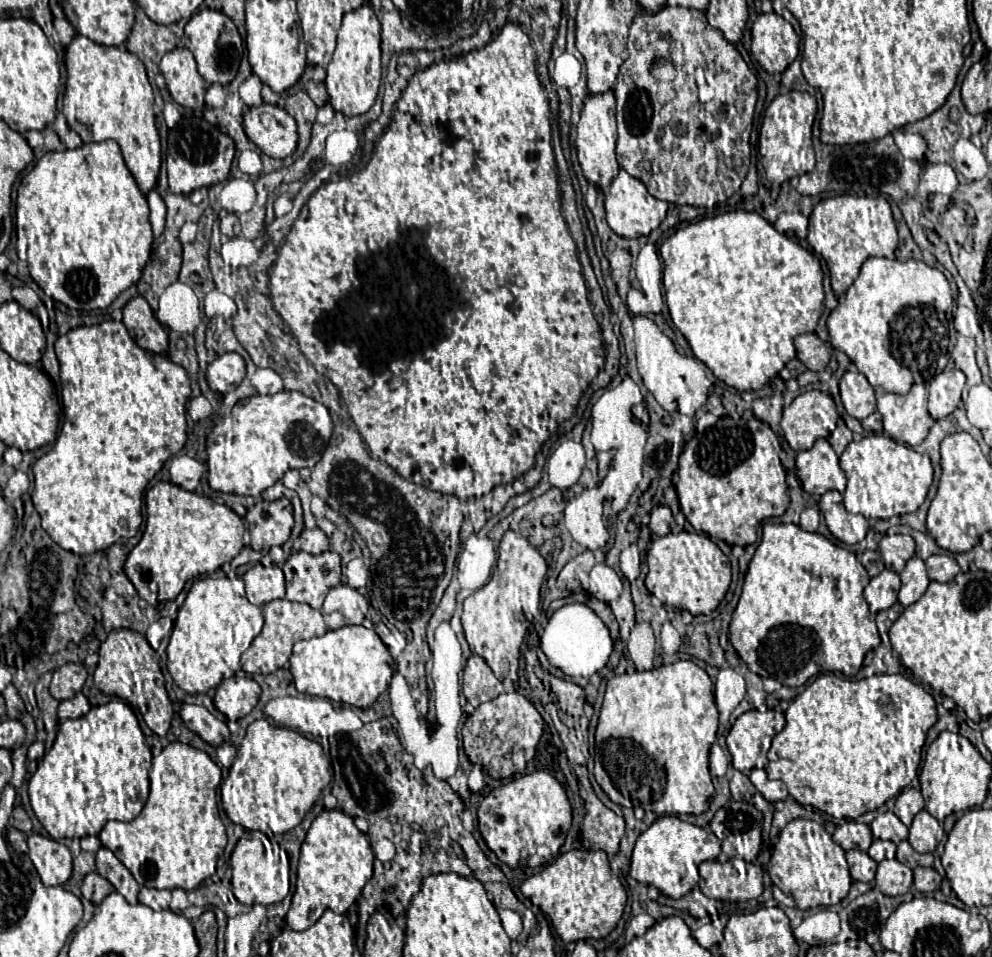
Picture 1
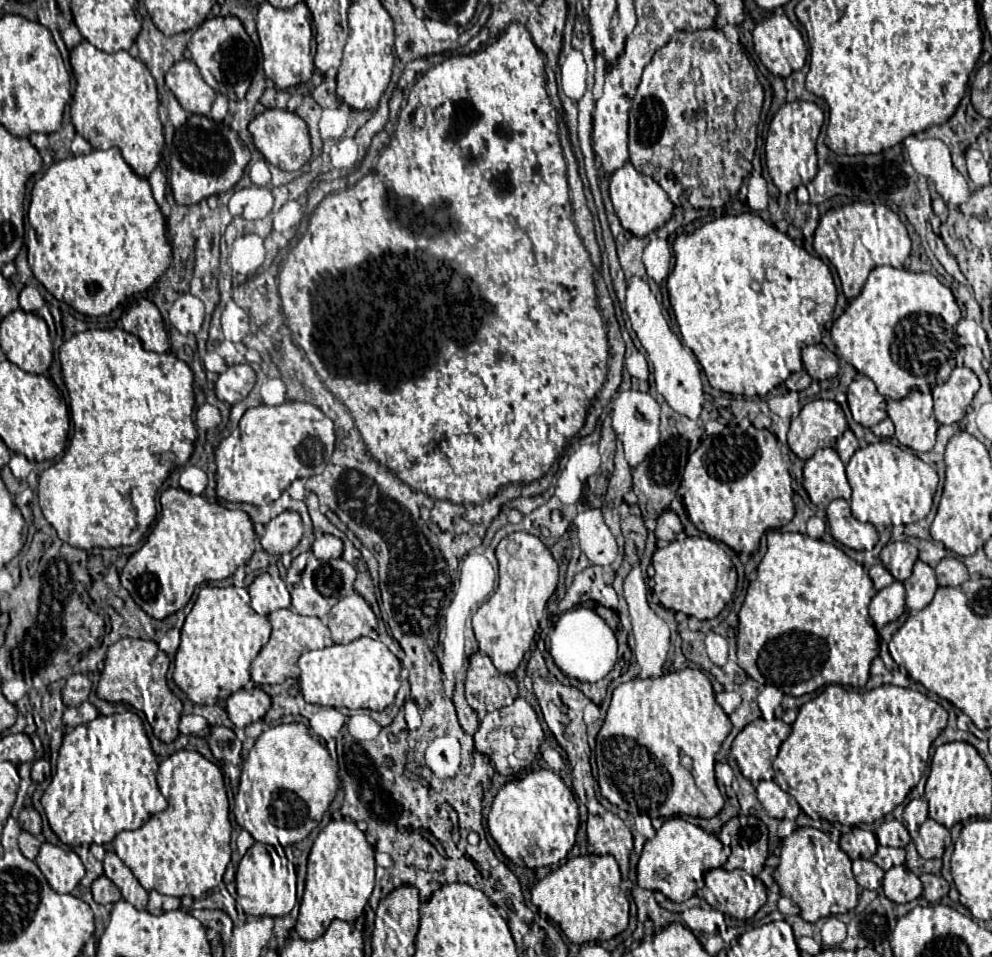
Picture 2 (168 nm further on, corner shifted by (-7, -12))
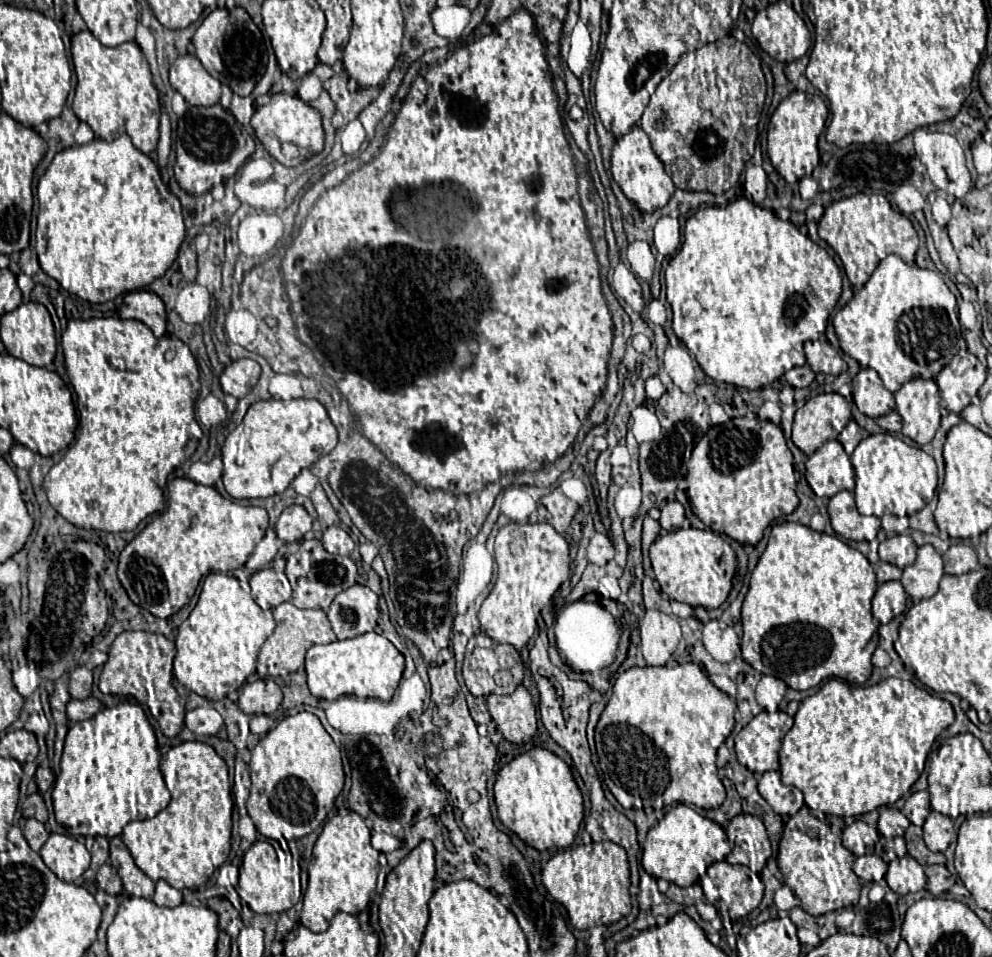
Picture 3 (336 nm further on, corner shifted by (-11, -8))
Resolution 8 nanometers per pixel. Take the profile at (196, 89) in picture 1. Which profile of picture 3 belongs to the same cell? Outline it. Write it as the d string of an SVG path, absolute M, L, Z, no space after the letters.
M195 55L179 57L169 69L169 83L189 105L211 107L219 103L221 83L213 79Z

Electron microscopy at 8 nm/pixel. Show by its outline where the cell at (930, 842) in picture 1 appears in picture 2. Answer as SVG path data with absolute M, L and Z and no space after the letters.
M927 819L919 827L919 837L915 839L917 851L923 859L941 859L947 842L953 843L950 830L933 819Z

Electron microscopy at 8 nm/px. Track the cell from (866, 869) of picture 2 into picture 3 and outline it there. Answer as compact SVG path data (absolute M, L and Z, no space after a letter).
M863 855L856 858L853 871L863 881L881 881L887 873L887 863L875 855Z

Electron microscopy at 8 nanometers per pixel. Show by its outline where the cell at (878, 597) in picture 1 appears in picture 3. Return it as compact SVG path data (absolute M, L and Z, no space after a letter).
M887 581L877 587L873 597L873 617L879 623L889 623L893 617L901 615L907 605L907 593L901 581Z

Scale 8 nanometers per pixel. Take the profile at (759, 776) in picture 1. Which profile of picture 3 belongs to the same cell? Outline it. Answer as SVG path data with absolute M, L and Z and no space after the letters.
M779 771L763 773L759 781L759 793L763 793L763 799L773 807L775 813L783 817L793 817L805 805L799 789L781 783Z

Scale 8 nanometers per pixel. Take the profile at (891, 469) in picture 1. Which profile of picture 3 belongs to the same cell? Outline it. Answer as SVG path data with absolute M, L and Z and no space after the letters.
M891 433L869 435L863 439L851 455L855 467L855 501L861 515L885 513L902 517L921 511L935 495L937 489L937 465L931 455L919 447L911 447Z

